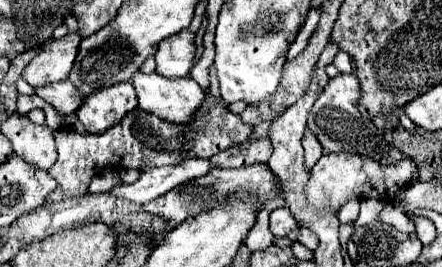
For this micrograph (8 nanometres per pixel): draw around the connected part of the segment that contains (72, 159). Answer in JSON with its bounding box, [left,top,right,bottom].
[45,89,253,203]

